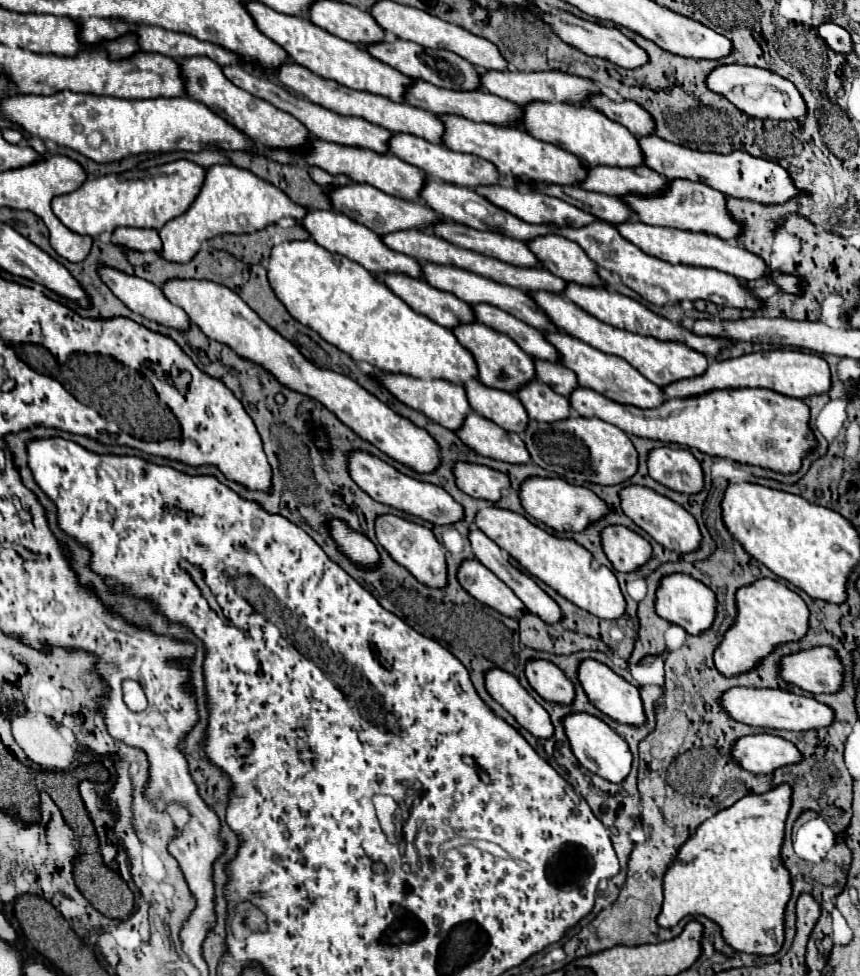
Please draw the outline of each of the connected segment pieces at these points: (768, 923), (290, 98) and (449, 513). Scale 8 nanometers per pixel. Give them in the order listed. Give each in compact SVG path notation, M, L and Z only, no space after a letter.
M781 784L765 794L749 794L735 802L731 808L717 812L705 820L697 832L681 846L677 860L667 870L663 880L665 902L657 918L659 926L671 928L681 918L701 914L717 922L723 938L739 952L773 956L785 942L785 908L791 898L791 874L783 864L781 846L785 838L785 820L791 810L791 786Z
M239 64L235 66L227 66L225 68L225 76L237 84L239 88L251 92L253 96L257 98L263 98L267 102L271 102L275 108L295 116L301 124L305 124L309 128L309 132L319 138L319 140L325 140L325 142L333 142L333 144L341 144L341 146L355 146L355 148L367 148L367 150L373 150L373 152L379 152L379 154L387 154L389 152L389 140L391 140L391 132L387 128L381 128L377 124L371 124L367 122L365 118L353 118L353 116L339 116L319 104L313 104L311 100L303 98L303 96L295 96L291 92L287 92L279 82L275 80L267 80L263 76L257 76L253 72L247 72L245 68L241 68Z
M353 452L351 460L349 460L349 474L351 478L357 482L357 486L361 490L365 490L373 500L387 504L391 508L397 508L401 512L407 512L411 516L423 518L431 524L437 526L447 526L447 524L455 524L459 520L465 518L465 510L459 502L453 500L453 496L449 496L443 488L429 484L429 482L421 482L415 478L409 478L405 474L401 474L399 470L395 470L393 466L389 466L387 462L365 454L365 452Z

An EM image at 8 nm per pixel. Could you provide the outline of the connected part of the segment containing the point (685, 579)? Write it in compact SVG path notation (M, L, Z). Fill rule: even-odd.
M673 574L673 576L665 576L661 580L661 586L657 590L655 608L661 618L669 620L671 624L681 626L683 630L687 630L693 636L703 634L715 622L715 594L703 582L699 582L687 574Z

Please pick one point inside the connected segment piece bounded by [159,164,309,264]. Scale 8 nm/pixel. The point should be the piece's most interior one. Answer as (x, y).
(232, 201)

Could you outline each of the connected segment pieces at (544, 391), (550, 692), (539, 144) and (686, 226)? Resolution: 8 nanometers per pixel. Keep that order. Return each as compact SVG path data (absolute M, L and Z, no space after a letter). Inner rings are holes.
M539 380L527 384L523 390L517 392L517 396L533 420L551 424L551 422L567 420L571 416L569 398L553 392L547 384Z
M531 660L525 668L527 680L533 686L533 690L547 702L557 704L573 704L575 700L575 686L565 676L563 670L559 670L555 664L547 660Z
M441 116L441 120L445 124L443 144L447 148L485 158L493 162L497 170L507 178L531 178L535 182L563 184L563 186L577 186L587 178L587 164L583 160L579 160L575 154L569 154L555 144L535 140L529 132L521 128L477 124L471 120L463 120L461 116Z
M671 180L667 192L661 196L631 194L621 200L639 214L639 222L643 222L643 224L679 228L679 230L691 230L691 232L705 232L705 234L719 236L721 240L737 240L743 232L743 226L737 220L733 220L733 216L727 210L727 196L723 192L715 192L707 184L699 184L699 182L691 182L691 180Z

